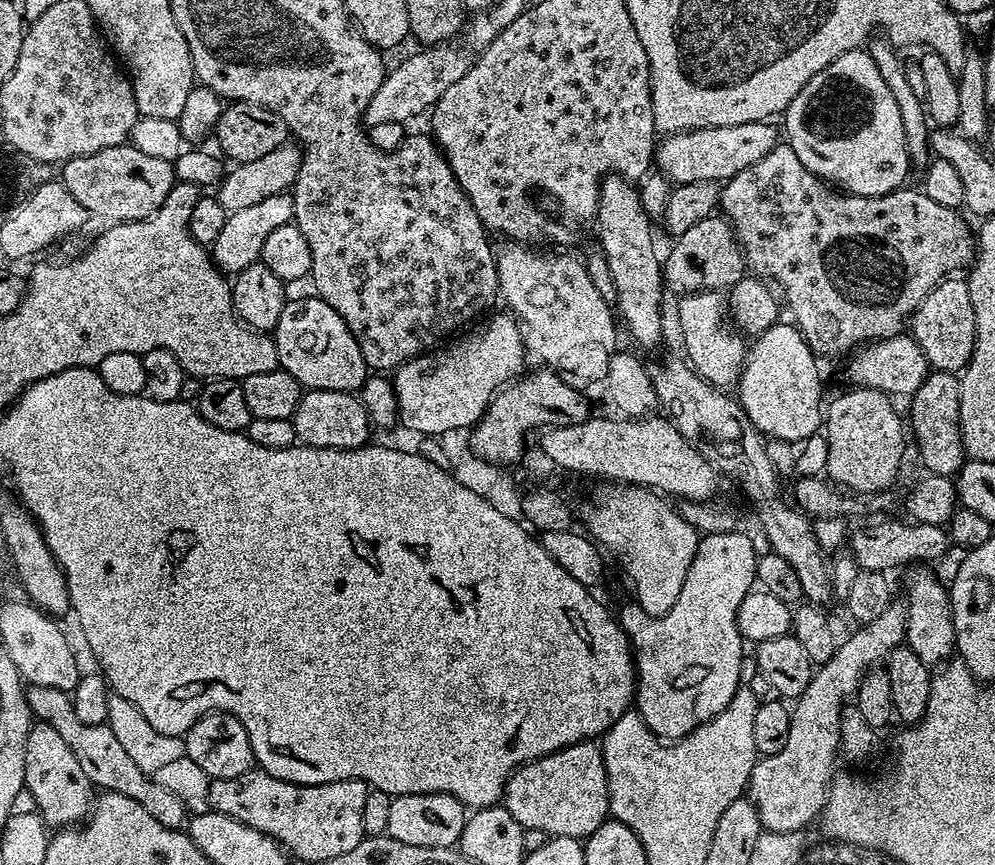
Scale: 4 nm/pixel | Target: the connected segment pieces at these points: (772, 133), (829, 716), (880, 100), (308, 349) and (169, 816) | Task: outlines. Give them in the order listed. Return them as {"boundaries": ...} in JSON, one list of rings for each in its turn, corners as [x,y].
{"boundaries":[[[[755,120],[745,124],[731,124],[717,128],[693,128],[691,132],[674,132],[657,143],[654,164],[673,185],[693,184],[703,180],[727,182],[742,170],[754,166],[778,143],[778,128],[772,122]]],[[[893,602],[878,614],[878,618],[869,624],[860,624],[853,636],[841,639],[836,645],[836,653],[813,671],[812,680],[791,709],[792,725],[786,746],[778,750],[778,754],[760,756],[748,778],[746,796],[756,808],[761,829],[797,832],[823,813],[828,789],[834,779],[832,767],[836,764],[836,754],[838,758],[841,751],[842,709],[860,687],[864,673],[879,665],[893,648],[905,643],[907,626],[905,605]]],[[[866,50],[844,52],[830,66],[814,74],[784,109],[783,120],[783,135],[784,132],[788,135],[786,143],[798,154],[798,162],[829,185],[854,196],[881,196],[905,187],[910,161],[902,114],[898,102],[894,102],[894,94],[890,94],[890,86],[886,86],[882,74],[878,74],[878,66],[874,66],[874,58]]],[[[319,296],[285,299],[274,329],[279,367],[295,378],[305,389],[334,389],[338,392],[357,391],[363,387],[368,367],[362,358],[357,340],[337,312]]],[[[31,684],[25,692],[27,704],[32,711],[46,708],[46,714],[40,718],[41,723],[52,726],[65,739],[78,761],[78,766],[81,766],[82,772],[95,787],[105,791],[118,791],[120,794],[134,798],[164,828],[179,829],[185,823],[188,811],[181,799],[165,787],[158,786],[155,779],[131,761],[129,754],[119,745],[118,738],[114,737],[114,732],[110,730],[107,723],[84,724],[78,721],[71,695],[67,691]]]]}

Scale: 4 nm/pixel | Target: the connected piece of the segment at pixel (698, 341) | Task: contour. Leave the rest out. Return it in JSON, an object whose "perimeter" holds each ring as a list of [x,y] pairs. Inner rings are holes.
{"perimeter":[[[698,292],[683,297],[680,304],[680,332],[684,335],[684,348],[687,359],[696,373],[703,380],[708,380],[717,388],[727,389],[728,384],[735,385],[739,381],[741,369],[745,363],[746,344],[743,335],[731,340],[726,329],[720,326],[718,312],[711,304],[709,293]]]}

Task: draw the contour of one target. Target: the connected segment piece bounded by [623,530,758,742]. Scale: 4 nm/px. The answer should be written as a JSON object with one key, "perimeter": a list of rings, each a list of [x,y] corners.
{"perimeter":[[[740,530],[713,532],[707,537],[706,548],[707,544],[708,560],[697,558],[692,561],[682,594],[678,594],[678,602],[670,606],[668,613],[664,616],[647,616],[636,610],[633,611],[632,621],[623,625],[632,645],[636,665],[635,711],[639,712],[648,729],[665,742],[679,740],[711,716],[718,715],[728,707],[736,689],[742,684],[740,659],[744,656],[746,640],[736,625],[736,611],[757,583],[758,557],[750,544],[750,538]]]}

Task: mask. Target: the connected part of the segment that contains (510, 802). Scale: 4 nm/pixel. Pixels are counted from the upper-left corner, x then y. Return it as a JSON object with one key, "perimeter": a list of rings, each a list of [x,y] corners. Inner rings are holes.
{"perimeter":[[[579,742],[571,744],[569,748],[559,748],[551,752],[549,756],[542,756],[533,760],[530,764],[521,764],[511,776],[502,797],[503,807],[507,808],[510,814],[526,830],[532,828],[536,832],[548,832],[549,837],[569,836],[578,841],[592,836],[594,830],[598,830],[609,819],[608,810],[608,779],[604,769],[604,754],[595,743]]]}

